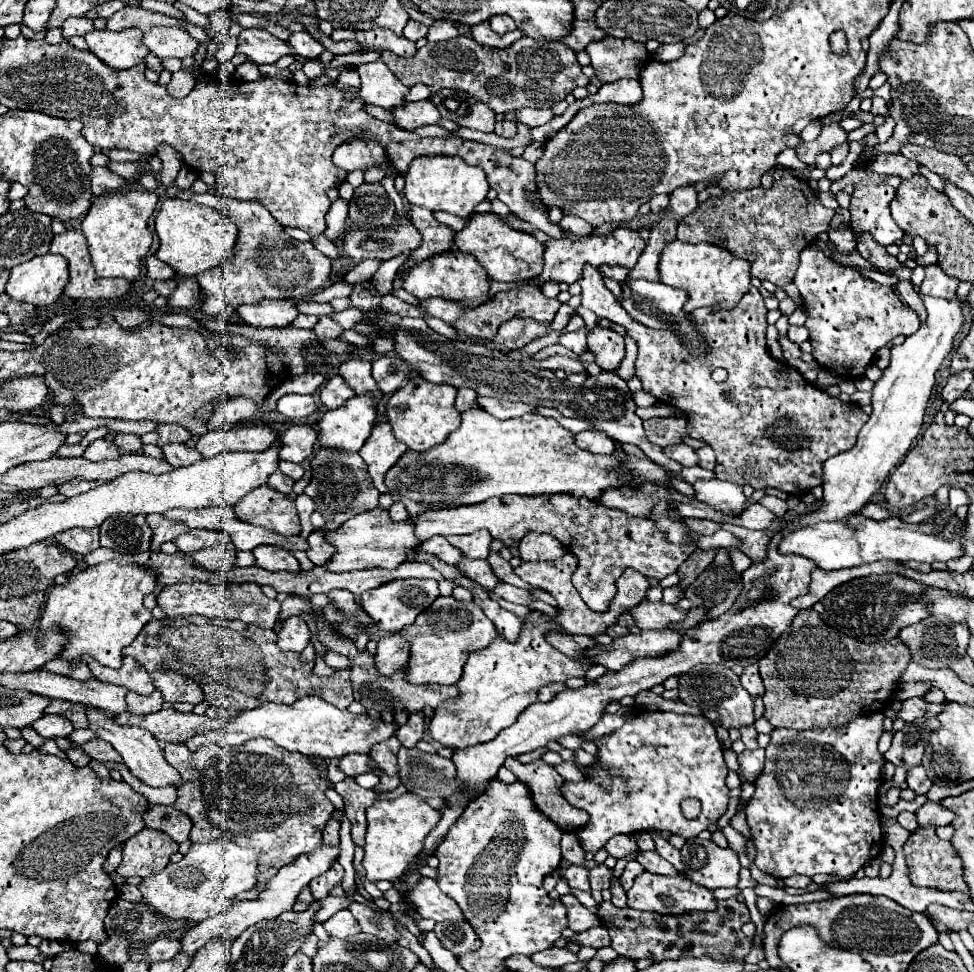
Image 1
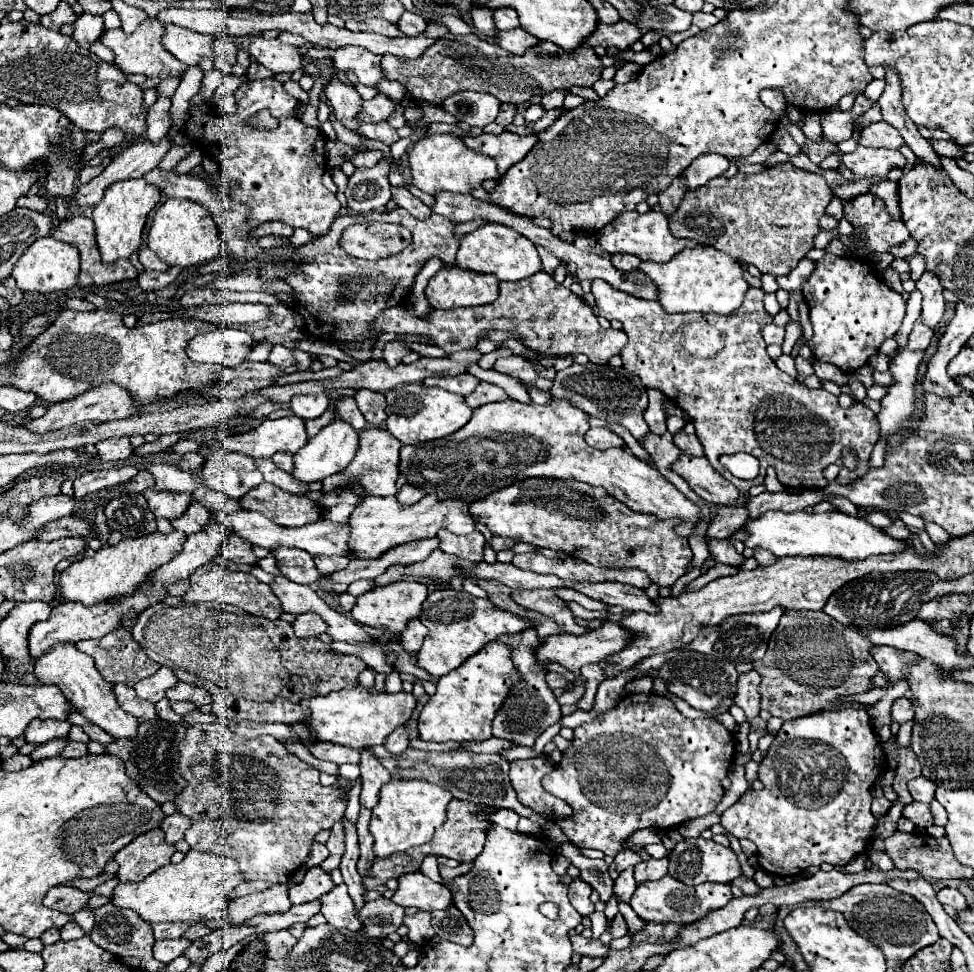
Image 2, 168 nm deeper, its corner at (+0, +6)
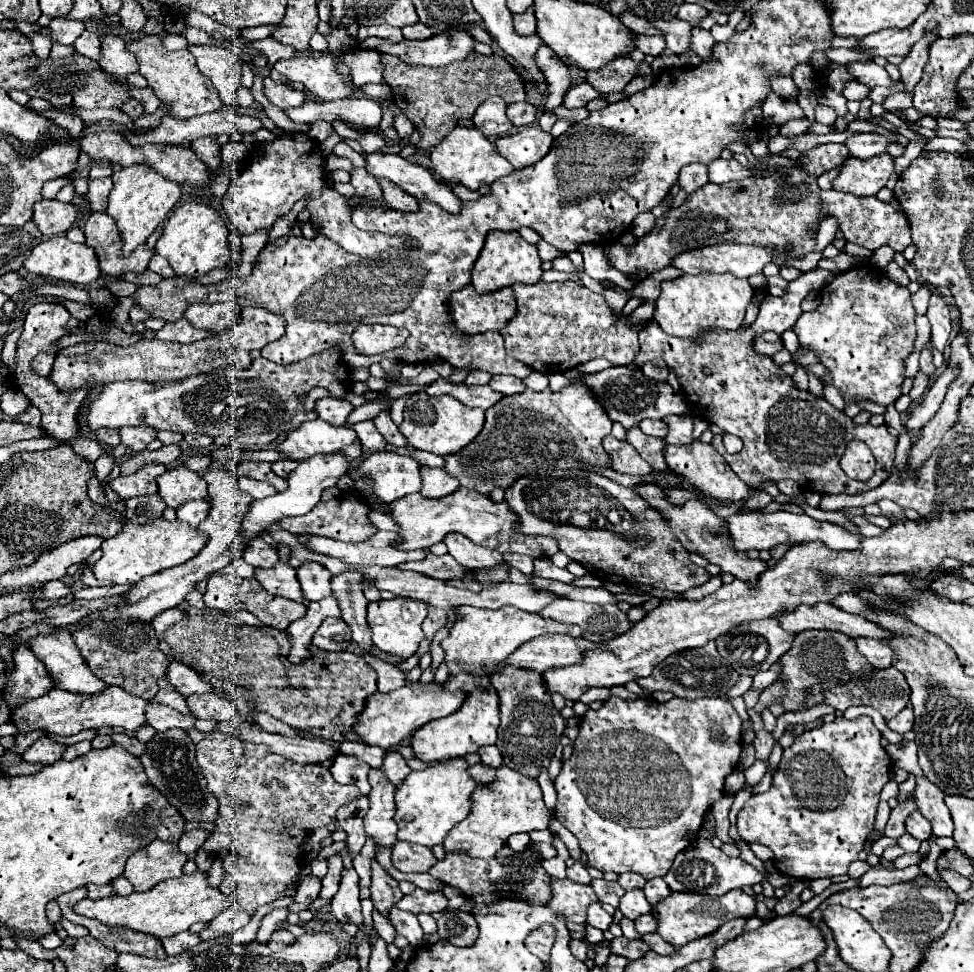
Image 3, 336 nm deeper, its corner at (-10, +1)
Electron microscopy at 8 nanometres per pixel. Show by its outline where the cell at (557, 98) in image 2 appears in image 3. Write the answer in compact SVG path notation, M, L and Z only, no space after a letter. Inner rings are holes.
M582 82L582 84L572 86L570 92L566 92L566 96L564 96L564 106L566 106L566 108L582 108L582 106L586 106L586 102L590 102L590 100L594 100L594 98L598 98L598 96L600 96L598 90L594 90L594 88L588 86L586 82Z

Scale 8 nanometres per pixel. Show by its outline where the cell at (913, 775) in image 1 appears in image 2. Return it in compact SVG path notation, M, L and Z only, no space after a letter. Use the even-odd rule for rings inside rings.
M916 777L916 781L912 781L912 785L908 785L908 791L914 801L922 801L922 803L930 805L934 799L936 785L932 785L932 781L928 781L926 777Z

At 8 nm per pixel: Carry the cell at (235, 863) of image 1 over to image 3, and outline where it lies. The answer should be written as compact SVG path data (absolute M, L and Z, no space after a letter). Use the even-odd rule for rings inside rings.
M196 870L194 874L182 874L180 878L164 880L148 892L132 892L128 896L112 894L100 900L84 898L74 906L74 910L88 918L98 918L108 926L126 926L152 934L156 938L166 938L178 932L186 932L194 922L210 922L230 904L230 896L224 894L220 888L210 888L208 874Z

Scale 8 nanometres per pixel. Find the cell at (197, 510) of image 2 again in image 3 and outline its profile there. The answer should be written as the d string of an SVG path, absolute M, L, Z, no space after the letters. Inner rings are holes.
M192 500L192 502L182 504L176 510L176 514L178 514L178 520L190 524L192 528L198 528L200 522L208 516L208 510L210 510L210 502L208 500Z

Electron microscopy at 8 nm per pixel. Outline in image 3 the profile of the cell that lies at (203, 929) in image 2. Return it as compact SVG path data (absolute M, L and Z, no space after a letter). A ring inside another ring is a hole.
M232 904L230 908L226 908L222 914L218 914L198 936L200 940L214 940L218 936L224 934L232 934L240 928L244 928L250 922L250 916L240 908L240 904Z

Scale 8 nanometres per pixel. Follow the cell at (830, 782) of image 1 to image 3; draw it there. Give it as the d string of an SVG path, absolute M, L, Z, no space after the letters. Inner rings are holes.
M860 716L856 720L836 718L830 724L806 730L784 750L770 790L766 794L754 794L738 812L738 834L748 844L756 842L768 846L774 852L776 870L790 878L816 880L846 874L848 866L858 860L866 836L874 828L880 790L890 780L892 762L880 738L882 734L870 716Z

